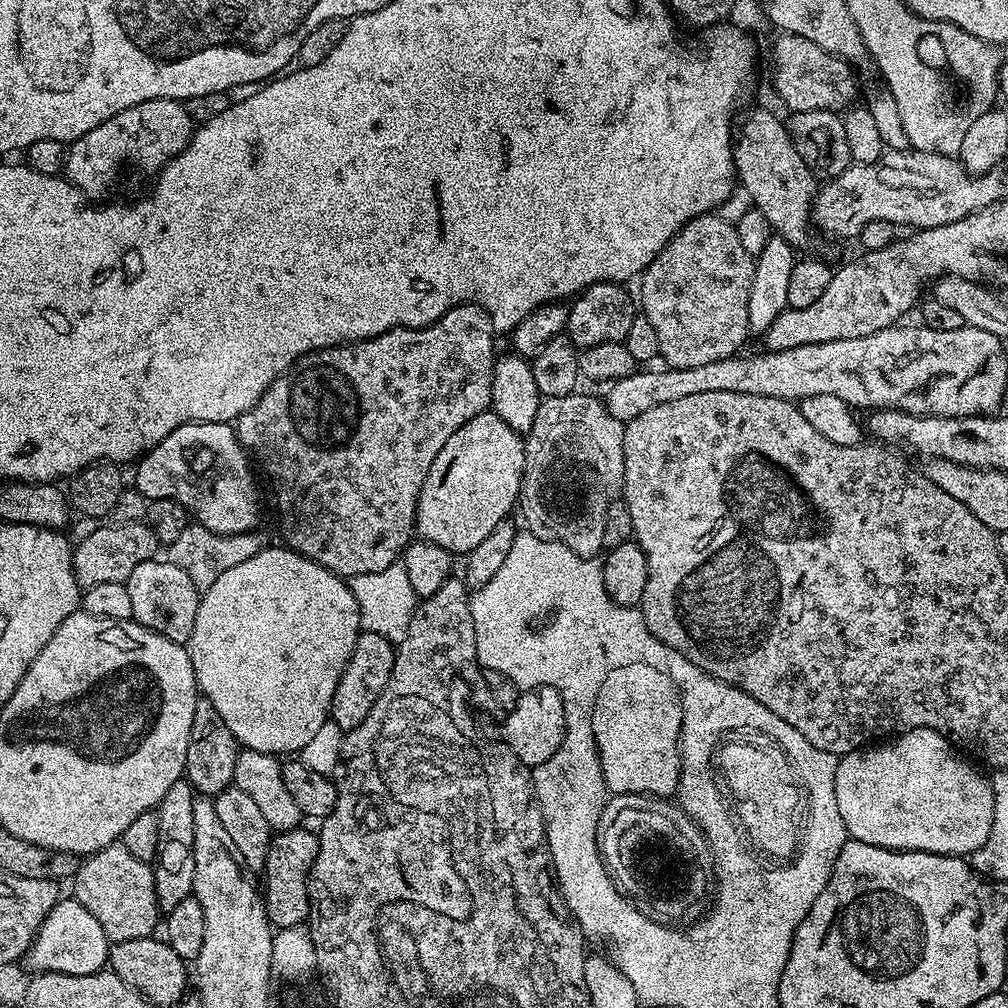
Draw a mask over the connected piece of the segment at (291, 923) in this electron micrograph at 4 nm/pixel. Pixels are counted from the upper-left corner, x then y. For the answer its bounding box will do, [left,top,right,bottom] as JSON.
[262,826,319,929]

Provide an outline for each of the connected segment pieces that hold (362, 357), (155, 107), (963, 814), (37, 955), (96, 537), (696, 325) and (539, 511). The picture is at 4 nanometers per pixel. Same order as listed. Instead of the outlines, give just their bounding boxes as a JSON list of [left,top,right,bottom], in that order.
[[234,304,498,578],[63,98,194,202],[834,728,994,857],[30,898,110,976],[72,524,158,589],[638,214,754,368],[518,396,624,558]]

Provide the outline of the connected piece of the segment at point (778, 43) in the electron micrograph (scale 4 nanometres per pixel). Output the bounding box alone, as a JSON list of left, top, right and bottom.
[772,34,857,114]

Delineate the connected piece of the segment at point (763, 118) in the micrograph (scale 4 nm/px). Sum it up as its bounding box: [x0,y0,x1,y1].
[732,108,818,246]

